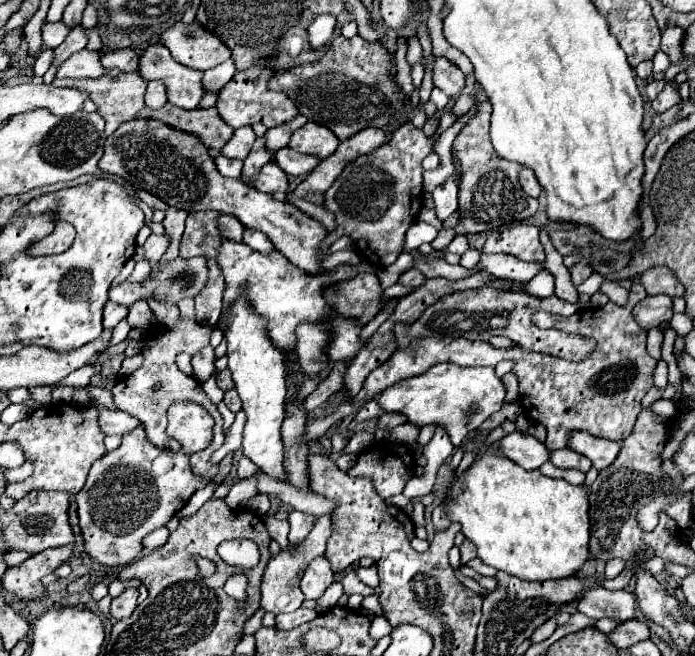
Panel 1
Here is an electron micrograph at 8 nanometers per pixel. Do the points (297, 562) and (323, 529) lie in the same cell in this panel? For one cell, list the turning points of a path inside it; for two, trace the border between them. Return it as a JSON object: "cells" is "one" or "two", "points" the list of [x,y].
{"cells":"one","points":[[311,547]]}

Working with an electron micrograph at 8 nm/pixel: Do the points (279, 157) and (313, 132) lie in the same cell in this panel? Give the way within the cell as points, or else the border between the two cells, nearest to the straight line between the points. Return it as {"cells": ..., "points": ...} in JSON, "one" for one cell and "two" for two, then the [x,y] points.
{"cells":"two","points":[[287,147],[293,148],[293,151],[300,152],[300,154],[315,156],[316,158],[319,158],[321,161]]}

